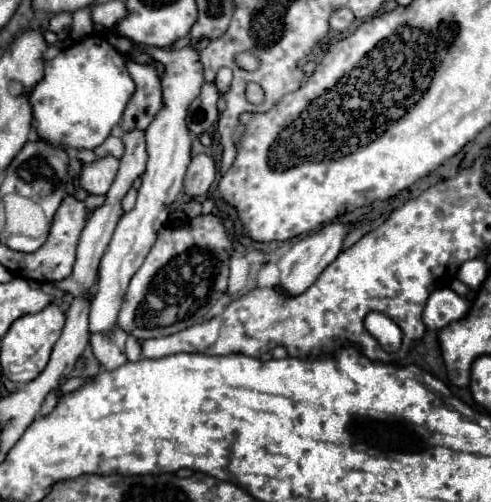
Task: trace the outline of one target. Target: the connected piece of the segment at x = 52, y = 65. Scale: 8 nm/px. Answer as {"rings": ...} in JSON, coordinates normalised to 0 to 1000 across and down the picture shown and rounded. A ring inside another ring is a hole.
{"rings":[[[185,68],[169,80],[161,80],[157,88],[132,96],[108,120],[92,124],[92,151],[59,187],[59,199],[67,211],[67,235],[75,243],[71,247],[75,271],[88,275],[92,283],[112,283],[112,291],[136,291],[136,295],[153,295],[153,299],[165,299],[165,295],[189,299],[222,271],[226,255],[234,247],[242,247],[251,219],[271,183],[275,183],[275,167],[267,163],[267,151],[259,147],[255,112],[246,104],[238,104],[218,84],[218,76],[210,76],[202,68]]]}

